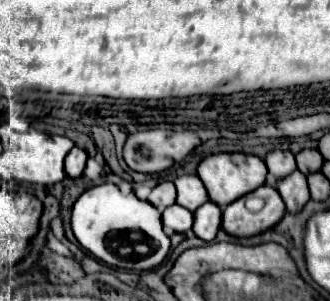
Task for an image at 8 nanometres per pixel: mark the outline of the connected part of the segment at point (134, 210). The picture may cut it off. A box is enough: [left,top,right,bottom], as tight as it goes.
[71,184,169,272]

